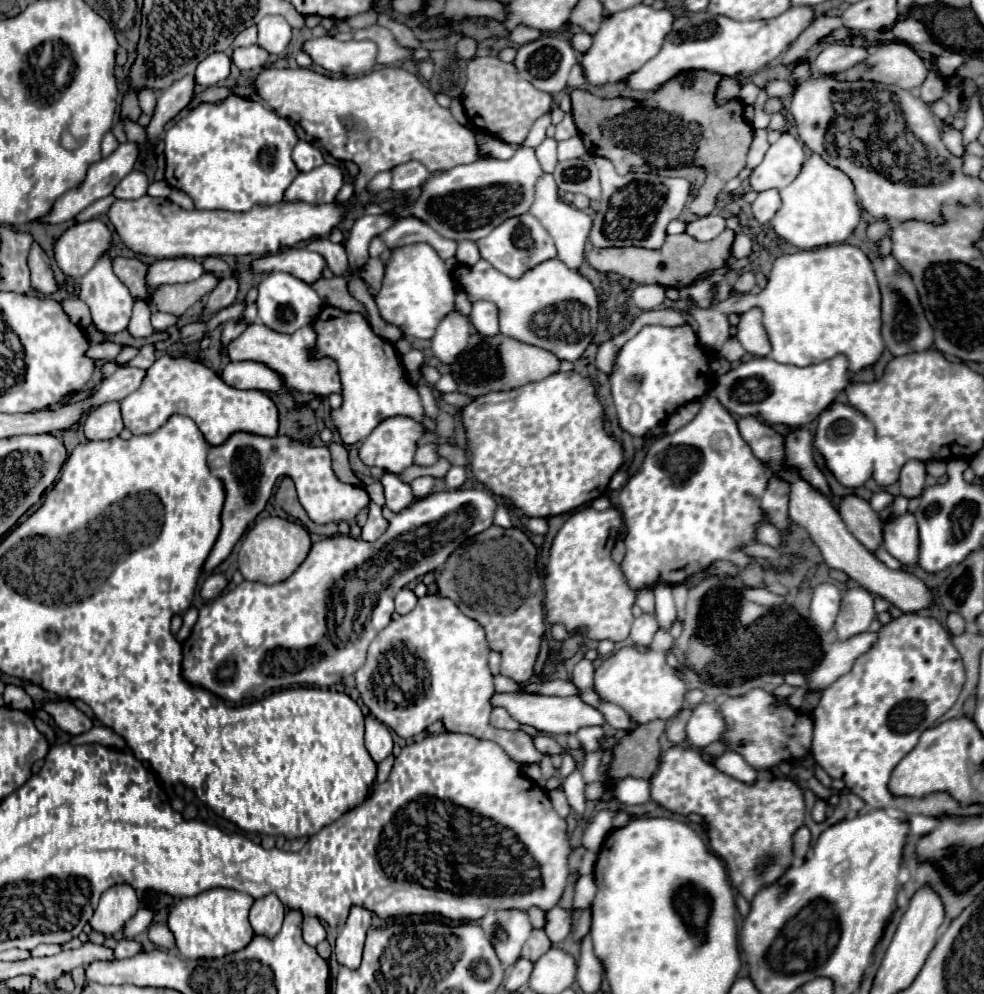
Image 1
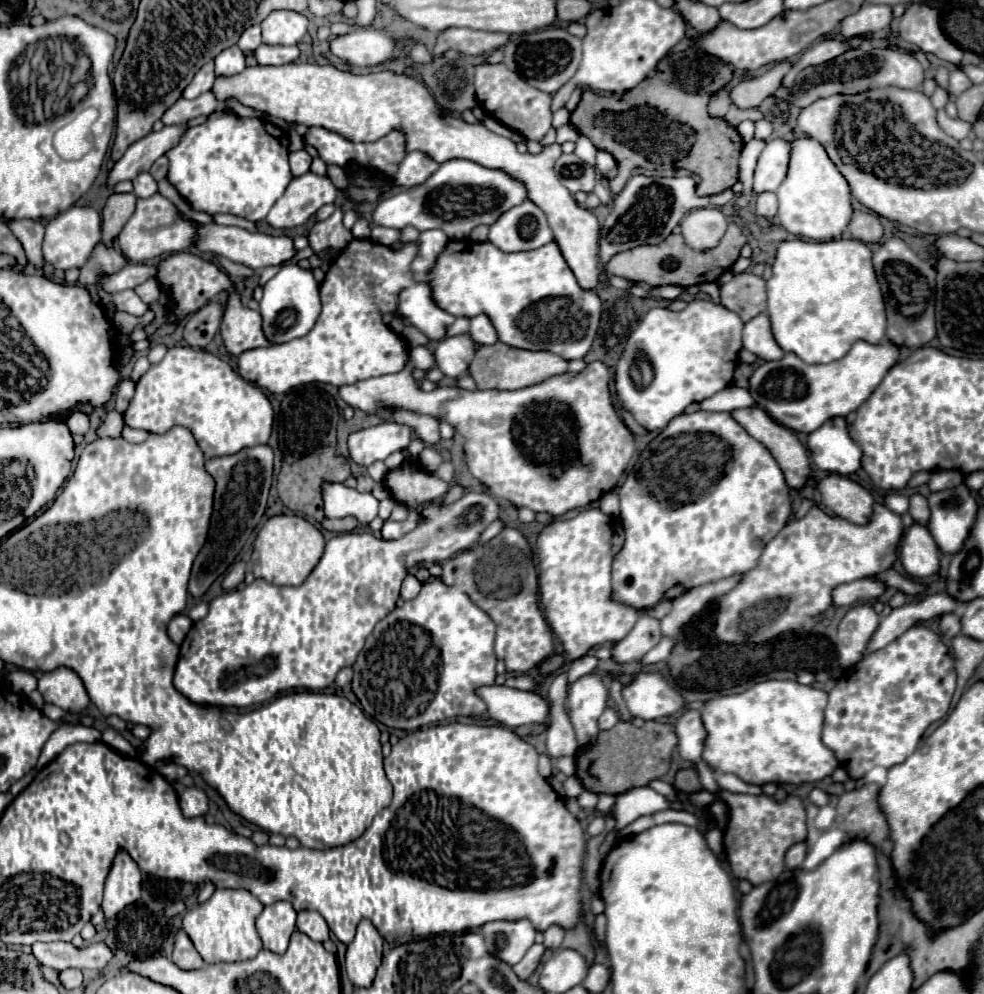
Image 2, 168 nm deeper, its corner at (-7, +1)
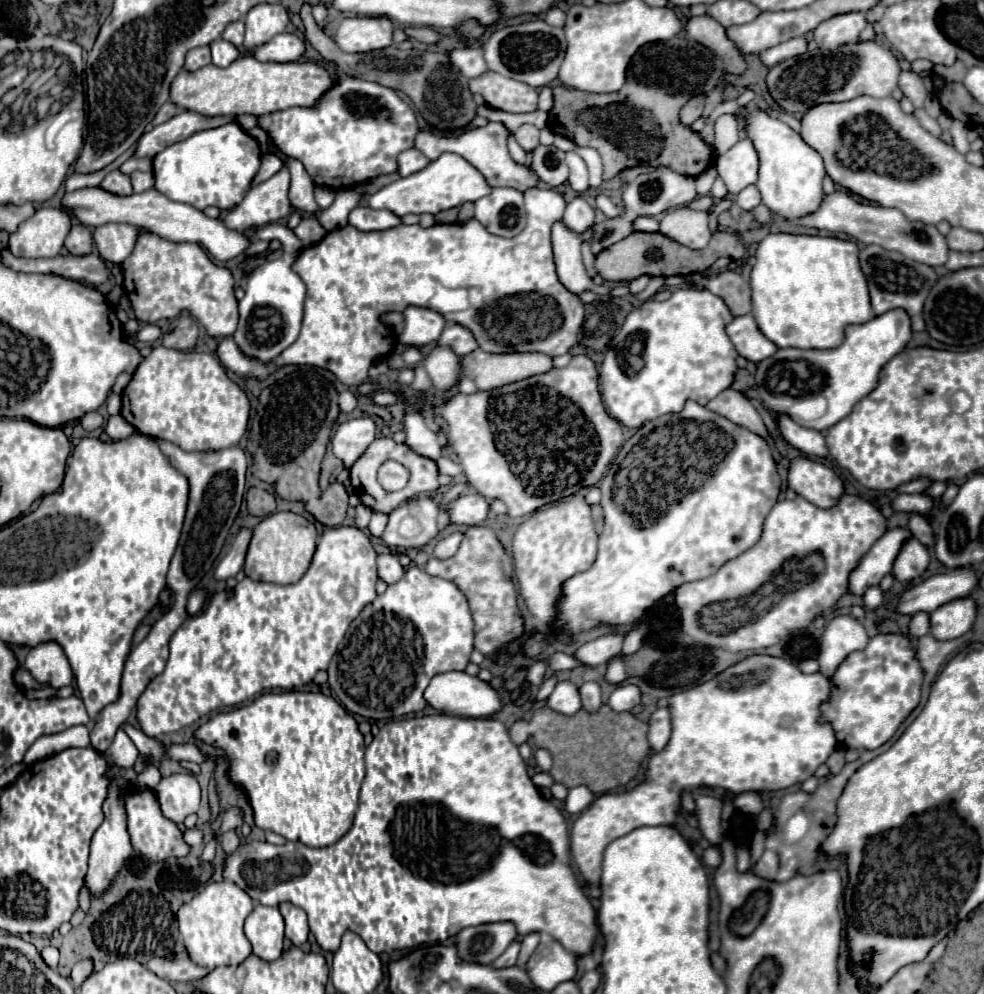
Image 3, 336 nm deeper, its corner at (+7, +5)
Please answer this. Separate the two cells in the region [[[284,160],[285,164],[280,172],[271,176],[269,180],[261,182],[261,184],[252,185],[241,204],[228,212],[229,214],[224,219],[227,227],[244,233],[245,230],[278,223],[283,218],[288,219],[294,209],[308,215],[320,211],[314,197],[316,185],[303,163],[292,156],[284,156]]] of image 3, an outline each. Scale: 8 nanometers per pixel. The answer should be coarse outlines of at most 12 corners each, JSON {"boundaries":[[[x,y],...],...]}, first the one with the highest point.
{"boundaries":[[[284,156],[289,200],[308,215],[320,209],[313,178],[297,158]],[[280,172],[252,185],[225,216],[227,227],[245,230],[278,223],[294,211],[291,176]]]}

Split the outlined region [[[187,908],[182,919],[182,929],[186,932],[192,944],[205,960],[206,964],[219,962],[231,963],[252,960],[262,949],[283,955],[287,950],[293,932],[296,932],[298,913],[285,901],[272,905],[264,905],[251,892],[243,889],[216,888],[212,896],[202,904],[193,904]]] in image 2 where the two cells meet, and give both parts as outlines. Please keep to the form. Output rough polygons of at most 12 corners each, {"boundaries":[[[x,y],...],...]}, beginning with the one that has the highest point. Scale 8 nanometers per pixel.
{"boundaries":[[[217,887],[182,929],[206,964],[262,950],[251,892]],[[264,905],[256,921],[262,949],[283,955],[298,913]]]}

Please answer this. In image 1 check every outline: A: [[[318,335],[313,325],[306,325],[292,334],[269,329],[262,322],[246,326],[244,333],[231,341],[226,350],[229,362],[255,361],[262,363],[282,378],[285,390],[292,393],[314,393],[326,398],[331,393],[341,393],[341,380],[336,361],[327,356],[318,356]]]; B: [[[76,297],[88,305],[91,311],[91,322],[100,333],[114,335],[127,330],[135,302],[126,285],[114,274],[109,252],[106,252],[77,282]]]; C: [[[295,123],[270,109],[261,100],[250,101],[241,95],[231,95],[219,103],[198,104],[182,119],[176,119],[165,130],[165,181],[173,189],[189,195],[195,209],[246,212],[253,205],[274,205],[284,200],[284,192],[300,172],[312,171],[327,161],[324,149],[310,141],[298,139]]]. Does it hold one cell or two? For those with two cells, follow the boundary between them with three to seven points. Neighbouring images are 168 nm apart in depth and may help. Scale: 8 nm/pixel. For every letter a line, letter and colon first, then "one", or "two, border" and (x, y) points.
A: one
B: one
C: two, border (298, 139), (293, 147), (291, 158), (300, 171)

